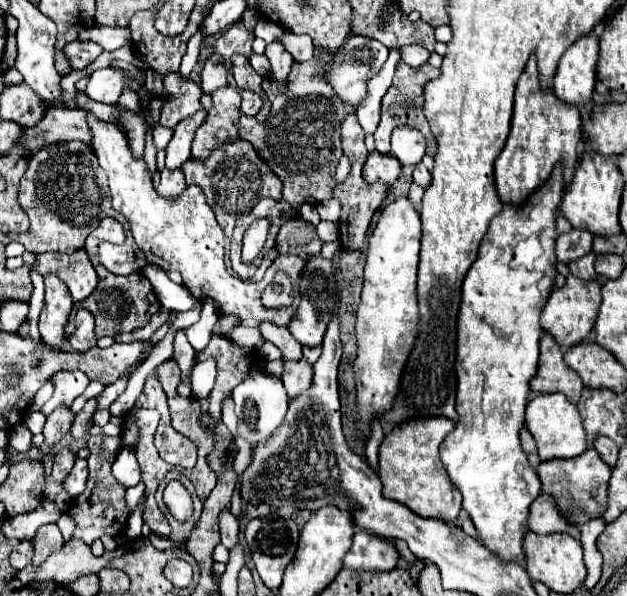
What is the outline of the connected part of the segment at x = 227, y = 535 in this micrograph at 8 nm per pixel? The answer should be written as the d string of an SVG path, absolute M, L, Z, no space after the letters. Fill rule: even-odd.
M227 510L219 516L219 526L221 526L221 544L231 550L237 544L237 534L239 534L239 520L233 518L233 514Z

